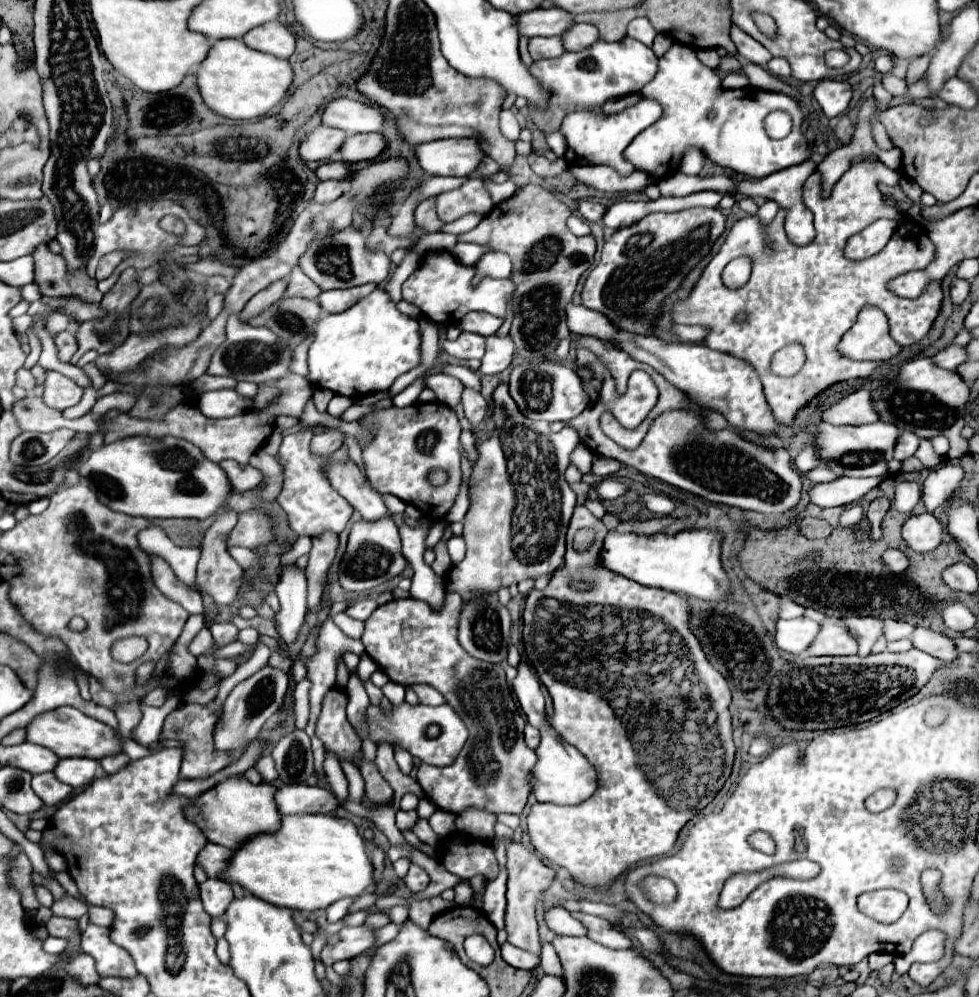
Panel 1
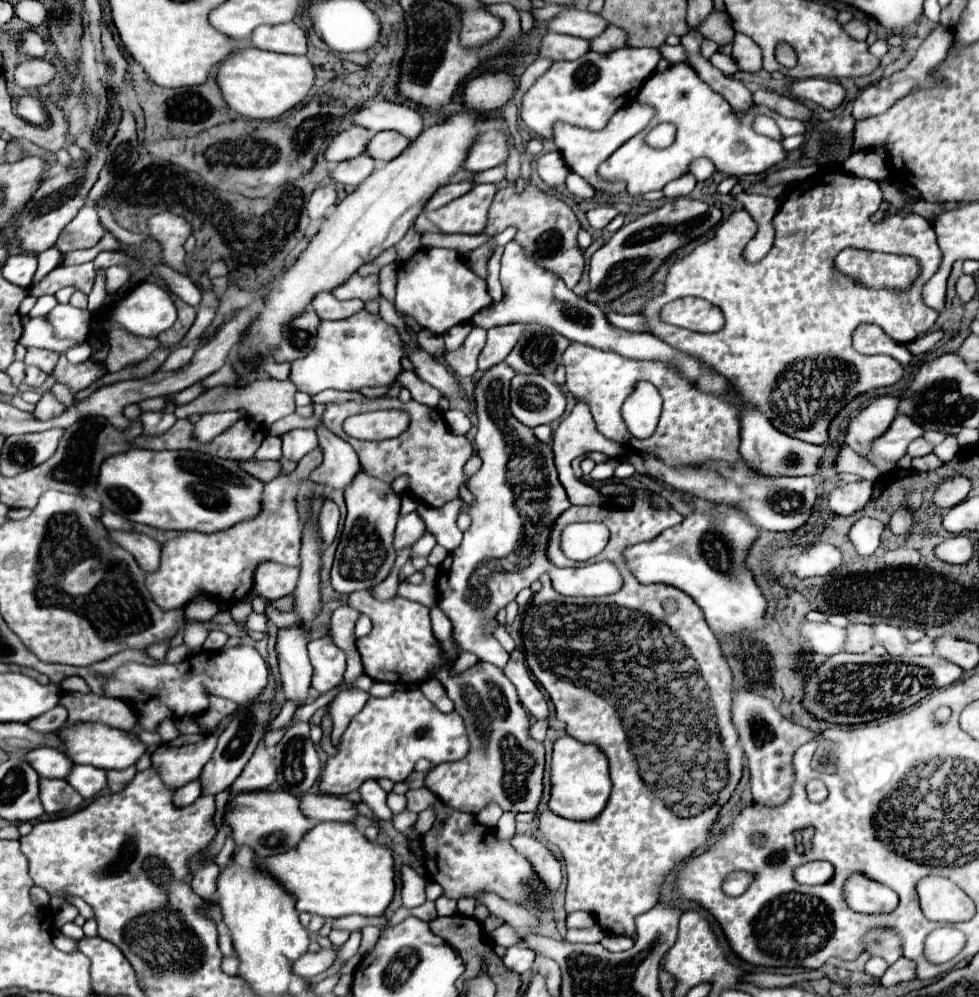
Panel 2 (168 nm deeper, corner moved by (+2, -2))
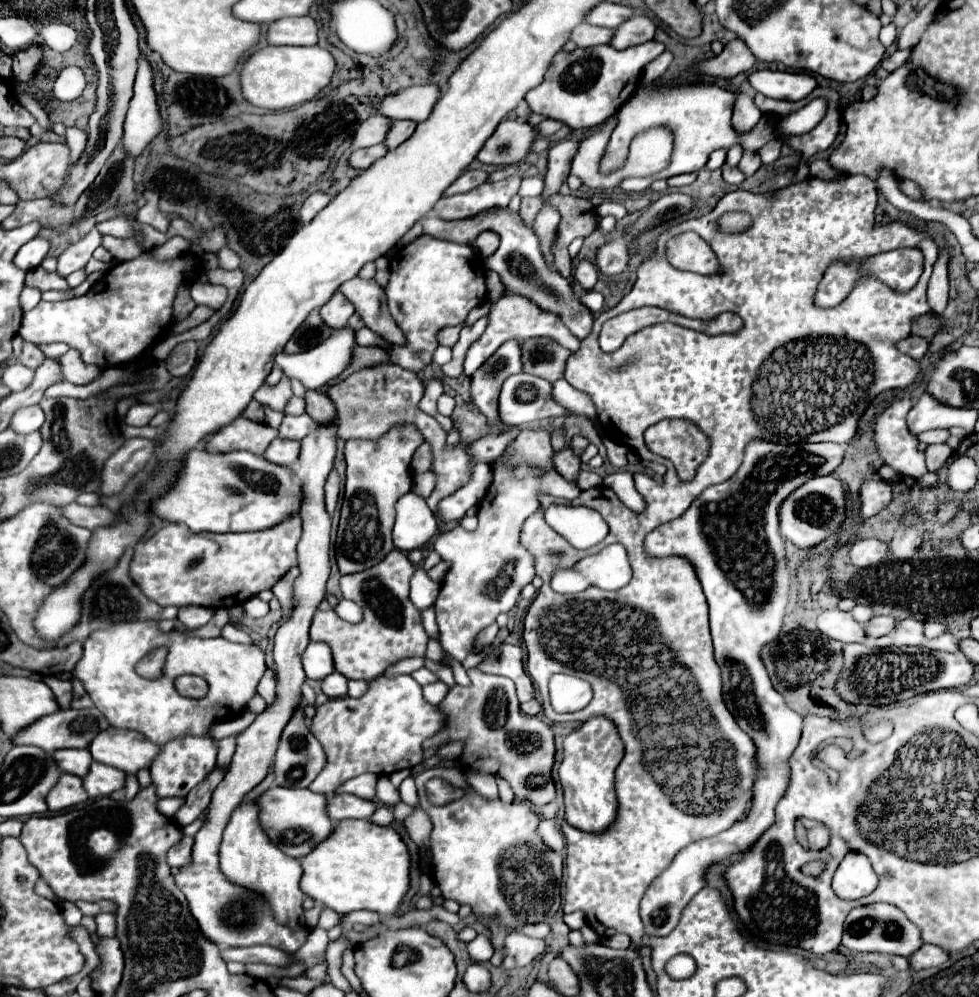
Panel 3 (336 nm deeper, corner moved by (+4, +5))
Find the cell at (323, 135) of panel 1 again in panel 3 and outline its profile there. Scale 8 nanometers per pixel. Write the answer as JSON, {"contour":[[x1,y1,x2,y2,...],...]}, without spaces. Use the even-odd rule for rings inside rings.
{"contour":[[370,116,366,118,360,128,354,132,354,138,352,138,352,148,368,148,368,146,374,146,374,144,380,144,384,140,384,134,388,132,392,120,388,120,386,116]]}

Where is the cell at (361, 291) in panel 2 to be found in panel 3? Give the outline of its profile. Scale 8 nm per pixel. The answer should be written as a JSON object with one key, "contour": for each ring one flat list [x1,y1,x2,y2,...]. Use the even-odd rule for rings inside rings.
{"contour":[[356,276,348,282,344,282,340,286,340,292,354,304,354,308,362,316,364,324,374,334,378,334,380,338,384,338,386,342,390,342,394,346,402,346,406,342,402,330,398,328,398,324,394,322,394,318,388,312,386,300,384,300,384,312,382,312,382,288,378,286,378,282,374,278,362,280]]}

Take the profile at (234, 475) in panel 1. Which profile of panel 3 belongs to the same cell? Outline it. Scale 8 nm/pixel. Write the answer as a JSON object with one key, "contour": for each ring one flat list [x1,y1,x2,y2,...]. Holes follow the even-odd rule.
{"contour":[[274,438,274,442,266,448,262,454,268,462,274,462,278,466,294,466,300,454,300,442,296,440,284,440,284,438]]}

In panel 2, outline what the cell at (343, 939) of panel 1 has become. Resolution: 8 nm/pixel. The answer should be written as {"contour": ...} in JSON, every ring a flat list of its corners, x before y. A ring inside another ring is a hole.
{"contour":[[320,949,318,953,304,953,300,959,294,961,292,971,304,979,310,979,326,971,332,965,334,957,336,957,336,951,328,951,328,949]]}

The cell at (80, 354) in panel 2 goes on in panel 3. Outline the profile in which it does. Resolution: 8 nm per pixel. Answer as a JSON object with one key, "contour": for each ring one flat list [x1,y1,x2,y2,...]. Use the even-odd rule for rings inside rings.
{"contour":[[44,344,42,350,48,358,60,358,62,354,66,354,70,350,70,346,68,344]]}

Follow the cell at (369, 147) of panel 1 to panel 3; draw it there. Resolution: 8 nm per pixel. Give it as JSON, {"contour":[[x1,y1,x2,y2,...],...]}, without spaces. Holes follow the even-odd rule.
{"contour":[[396,120,394,126,390,126,390,134,386,134,384,138,384,144,388,150,394,150,396,146,400,146,404,140,408,140,412,136,416,128,416,122,410,122,410,120]]}

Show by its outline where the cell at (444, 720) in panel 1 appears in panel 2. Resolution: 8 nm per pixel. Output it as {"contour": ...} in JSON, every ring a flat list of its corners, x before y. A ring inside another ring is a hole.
{"contour":[[420,689,394,691,384,699,370,697,342,733,336,755,328,757,318,789,324,795,348,795,368,779,388,777,392,781,404,781,414,771,418,759,428,759,434,765,458,761,468,753,468,747,462,717,456,711,438,711]]}

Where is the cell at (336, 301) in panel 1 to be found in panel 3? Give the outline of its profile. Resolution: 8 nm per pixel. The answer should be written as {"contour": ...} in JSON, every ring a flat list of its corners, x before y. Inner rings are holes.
{"contour":[[338,290,330,302,326,302,322,308,320,308,320,316,322,320,332,326,332,328,342,328,346,326,348,318,354,314,354,306,350,300,344,298,344,294]]}

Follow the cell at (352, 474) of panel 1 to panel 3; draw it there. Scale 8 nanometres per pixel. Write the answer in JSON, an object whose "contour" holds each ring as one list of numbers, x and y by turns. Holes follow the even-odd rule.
{"contour":[[318,390,306,392,306,414,310,414,310,418,314,418,314,422,320,426,332,426,336,422,334,404,326,394,320,394]]}

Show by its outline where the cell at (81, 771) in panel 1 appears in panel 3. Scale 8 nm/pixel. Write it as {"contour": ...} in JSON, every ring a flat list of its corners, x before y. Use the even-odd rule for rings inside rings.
{"contour":[[92,762,90,774,86,774,86,778,82,778,82,782,84,782,90,798,102,798,102,796,110,796,114,790,122,788,124,778,126,778,126,774,122,774,122,770,116,770,112,766,102,766,100,762]]}

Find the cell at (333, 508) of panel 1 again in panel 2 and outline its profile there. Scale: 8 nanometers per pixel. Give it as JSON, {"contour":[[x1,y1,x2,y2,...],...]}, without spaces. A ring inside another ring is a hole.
{"contour":[[292,429,282,435,282,455,290,461,300,461,308,451,318,447,314,429]]}

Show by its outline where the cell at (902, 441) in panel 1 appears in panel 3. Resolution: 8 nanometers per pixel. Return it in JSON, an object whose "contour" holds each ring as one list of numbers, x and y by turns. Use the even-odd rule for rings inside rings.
{"contour":[[928,430,928,432,922,432,918,434,918,442,930,446,930,444,942,444,946,438,948,438,948,430]]}

